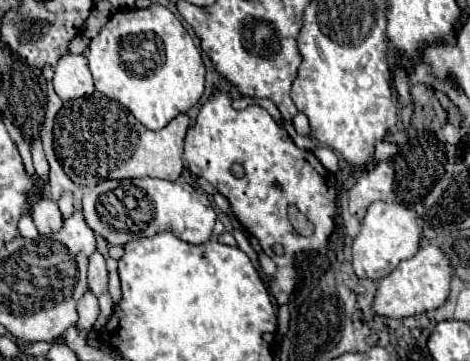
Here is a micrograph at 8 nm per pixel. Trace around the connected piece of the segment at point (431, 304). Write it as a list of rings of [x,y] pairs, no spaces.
[[[438,245],[420,247],[414,257],[402,261],[388,277],[378,281],[374,311],[384,317],[408,317],[438,309],[450,293],[452,275],[454,269],[450,265],[450,257]]]

